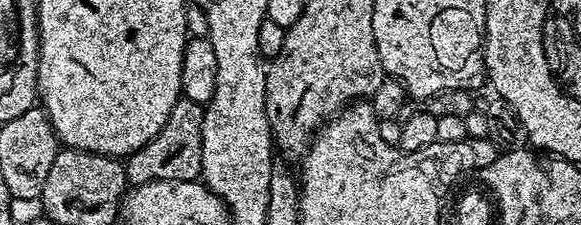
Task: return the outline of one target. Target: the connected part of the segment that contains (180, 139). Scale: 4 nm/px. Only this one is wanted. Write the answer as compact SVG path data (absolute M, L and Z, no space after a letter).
M179 97L165 120L165 128L149 140L136 154L126 159L127 180L132 187L150 182L193 182L202 175L201 128L203 127L204 103Z

